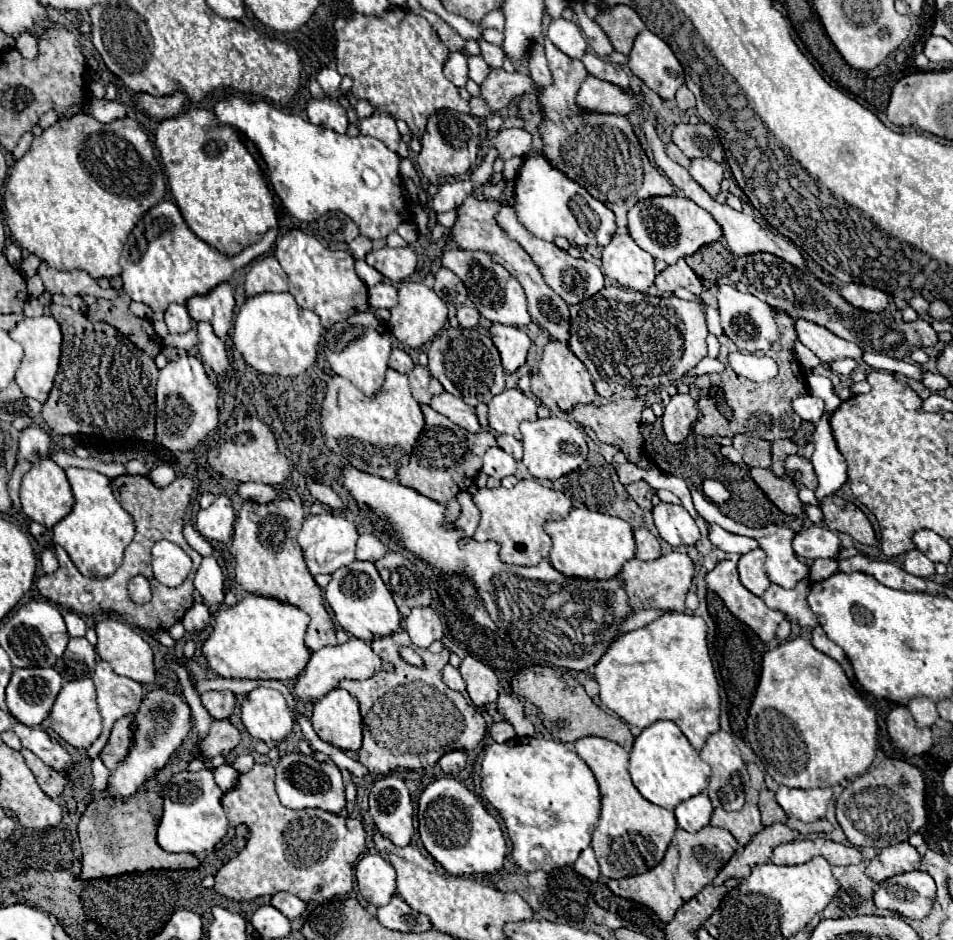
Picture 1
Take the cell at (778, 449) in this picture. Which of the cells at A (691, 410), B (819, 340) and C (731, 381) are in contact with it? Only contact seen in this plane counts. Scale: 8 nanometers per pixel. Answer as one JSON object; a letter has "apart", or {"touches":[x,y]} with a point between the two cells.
{"A":"apart","B":"apart","C":{"touches":[780,438]}}

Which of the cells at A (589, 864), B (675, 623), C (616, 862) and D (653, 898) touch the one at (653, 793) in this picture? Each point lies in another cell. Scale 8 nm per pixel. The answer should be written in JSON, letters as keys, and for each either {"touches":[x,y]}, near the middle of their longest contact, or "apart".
{"A":"apart","B":{"touches":[679,730]},"C":{"touches":[639,791]},"D":"apart"}

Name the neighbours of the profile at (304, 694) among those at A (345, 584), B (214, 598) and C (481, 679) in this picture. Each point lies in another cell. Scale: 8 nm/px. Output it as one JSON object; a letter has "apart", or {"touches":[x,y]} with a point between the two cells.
{"A":{"touches":[360,638]},"B":"apart","C":"apart"}

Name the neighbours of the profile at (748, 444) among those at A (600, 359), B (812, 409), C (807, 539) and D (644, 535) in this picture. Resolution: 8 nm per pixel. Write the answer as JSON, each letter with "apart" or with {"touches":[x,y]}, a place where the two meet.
{"A":"apart","B":"apart","C":"apart","D":"apart"}

